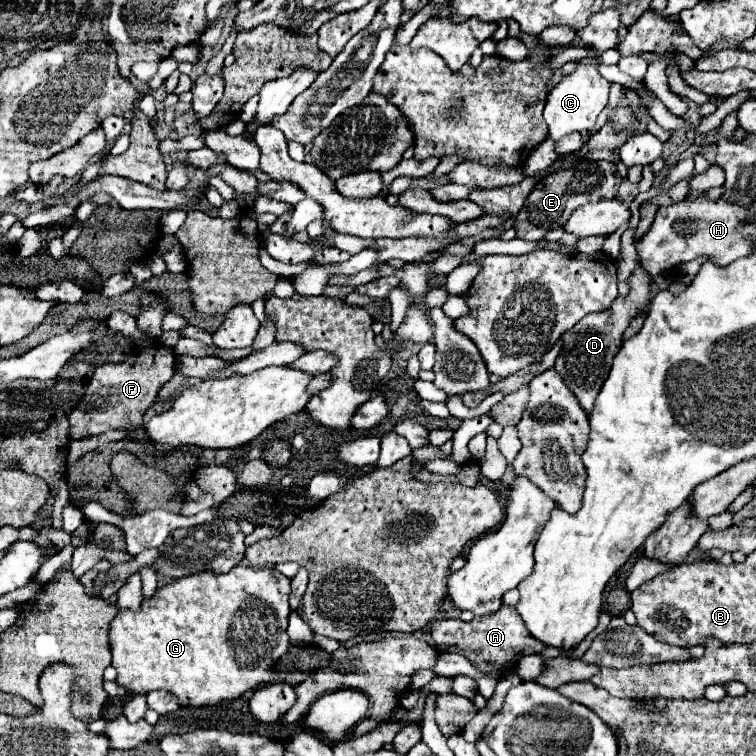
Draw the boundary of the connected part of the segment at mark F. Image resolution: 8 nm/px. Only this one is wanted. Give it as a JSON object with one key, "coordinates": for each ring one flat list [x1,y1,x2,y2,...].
{"coordinates":[[154,344,148,350,132,354,124,364,104,364,94,370,94,376,86,388,82,402,68,416,70,438,80,440,88,436,98,436,108,430,134,432,142,428,144,414,156,402,160,388,174,376,174,358,170,352,164,352,160,344]]}

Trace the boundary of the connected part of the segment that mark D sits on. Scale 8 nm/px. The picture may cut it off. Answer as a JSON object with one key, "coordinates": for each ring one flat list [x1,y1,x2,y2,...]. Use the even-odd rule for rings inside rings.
{"coordinates":[[638,266,628,280,630,290,632,290,632,294,628,298,616,298,612,308,606,312,584,316,570,332,566,332,562,336,564,350,560,350,560,356,556,358,554,368,562,376,564,384,576,394,582,410,588,416,592,414,594,400,596,400,604,380,608,378,612,360,622,346,622,332,628,328,630,320,636,316,636,310,640,310,640,306,646,306,646,302,650,300,650,280,652,278,644,270,640,270,640,266]]}

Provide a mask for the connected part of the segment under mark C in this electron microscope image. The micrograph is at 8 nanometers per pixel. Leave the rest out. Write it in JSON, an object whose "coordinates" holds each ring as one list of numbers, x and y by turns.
{"coordinates":[[578,64,572,76,564,76,562,82,550,92,544,106,544,120,552,140,560,140,570,132,590,130,590,120,596,120,596,106,604,104,604,92,610,88,610,82,602,78,594,64]]}

